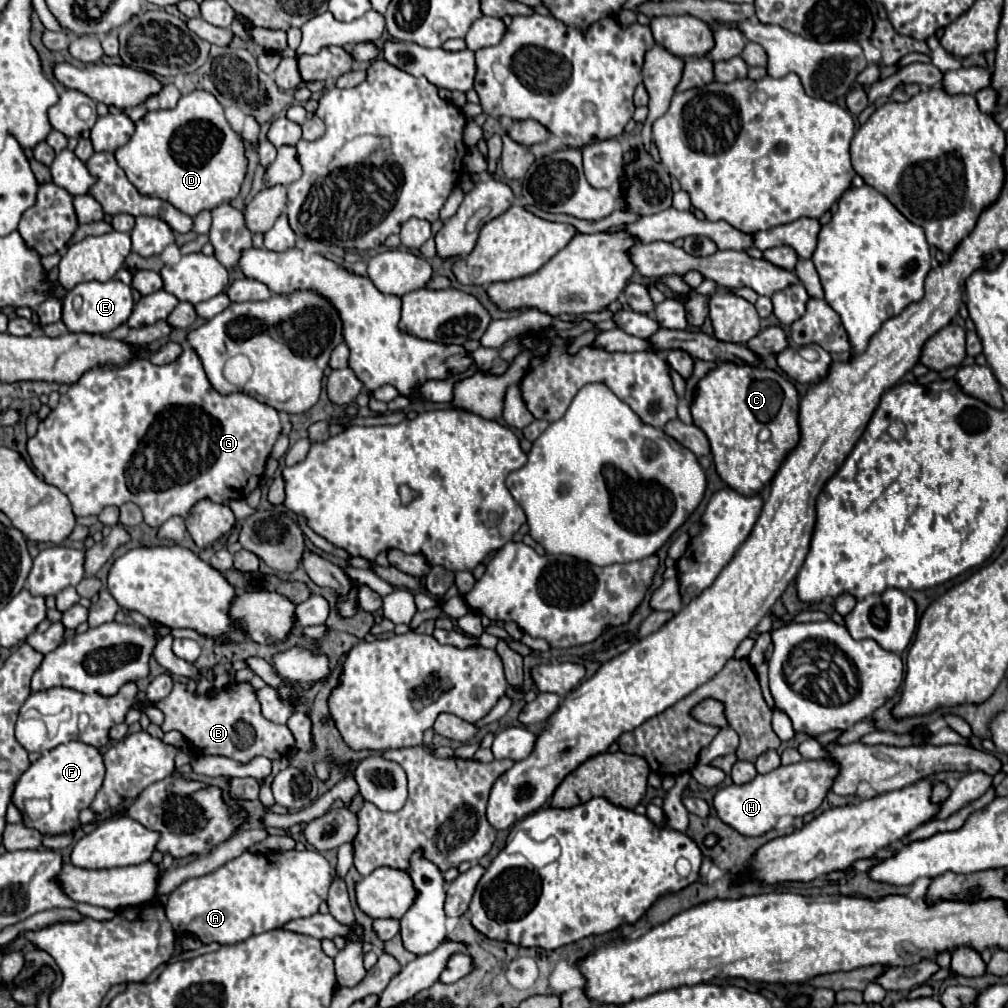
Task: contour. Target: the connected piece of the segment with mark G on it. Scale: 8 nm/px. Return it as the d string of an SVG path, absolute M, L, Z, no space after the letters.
M186 347L182 357L178 361L170 363L170 365L152 365L148 359L138 359L138 361L130 361L126 367L100 365L100 367L90 369L88 373L82 375L82 379L76 385L68 387L68 393L60 397L60 403L56 405L56 409L52 409L48 413L48 417L38 425L36 435L30 437L28 443L26 443L26 451L30 455L30 461L32 461L34 469L38 473L42 473L44 481L58 487L64 495L68 495L76 517L98 515L108 505L120 507L120 505L132 501L140 507L140 511L144 515L144 523L148 523L150 527L160 527L164 521L168 521L174 515L186 517L188 511L194 507L194 503L198 503L202 499L210 499L214 503L224 503L224 501L230 501L230 499L240 499L240 493L242 493L242 497L250 495L258 487L258 483L264 475L266 461L272 453L272 447L274 447L276 439L280 437L280 433L282 433L282 425L280 425L280 419L278 419L278 411L274 407L264 405L264 403L260 403L254 397L244 395L244 393L220 395L210 385L206 373L204 373L204 367L200 363L200 357L190 347Z

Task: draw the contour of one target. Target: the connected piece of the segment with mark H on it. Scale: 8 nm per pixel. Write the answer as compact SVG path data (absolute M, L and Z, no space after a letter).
M816 759L816 761L800 761L794 765L780 765L778 769L756 775L750 783L744 785L730 785L716 793L714 809L718 817L732 825L742 835L762 835L774 829L776 821L784 815L802 817L806 813L816 811L826 793L830 791L830 783L834 783L834 775L838 775L838 767L830 763L830 759Z

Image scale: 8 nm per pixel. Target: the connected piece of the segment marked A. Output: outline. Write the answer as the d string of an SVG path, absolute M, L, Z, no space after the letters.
M314 849L284 853L242 853L210 875L188 879L166 903L166 917L178 935L194 935L202 943L240 943L252 935L278 929L290 919L318 913L332 883L330 863Z

